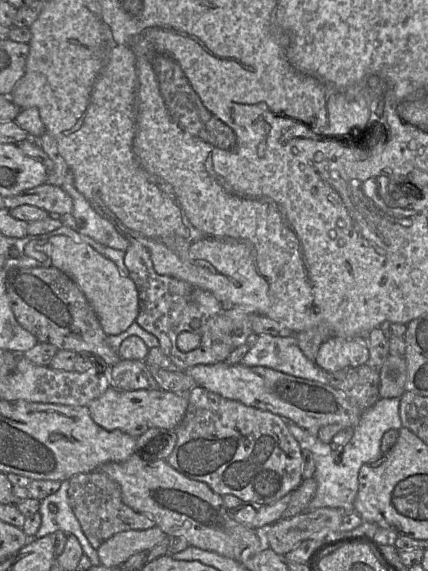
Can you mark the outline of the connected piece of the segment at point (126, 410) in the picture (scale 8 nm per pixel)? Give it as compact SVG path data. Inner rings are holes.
M112 386L88 405L89 414L97 425L107 431L120 430L135 439L151 428L174 430L183 420L187 407L185 394L162 389L121 391Z

